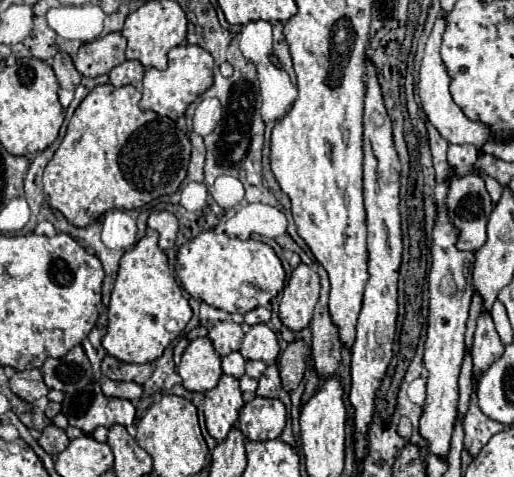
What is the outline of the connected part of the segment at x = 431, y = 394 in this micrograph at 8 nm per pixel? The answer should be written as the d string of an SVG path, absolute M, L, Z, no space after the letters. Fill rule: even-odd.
M440 212L434 226L432 242L432 266L428 274L430 290L430 314L428 314L428 338L424 342L424 368L428 370L426 378L426 402L420 416L420 436L428 444L428 452L448 460L452 428L456 422L456 404L458 404L458 374L464 358L464 332L468 320L468 308L472 300L472 252L460 252L456 244L458 230L448 222L446 212Z

